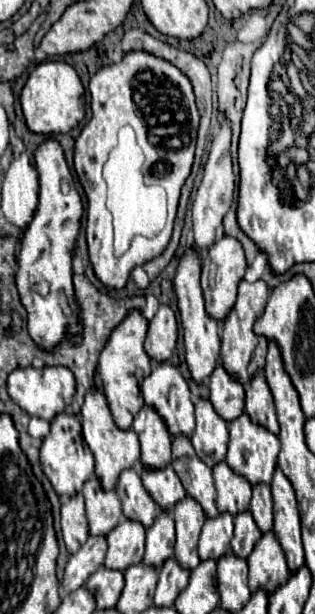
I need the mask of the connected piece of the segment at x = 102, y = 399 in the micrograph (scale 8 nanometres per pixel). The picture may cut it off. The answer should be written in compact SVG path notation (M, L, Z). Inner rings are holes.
M92 387L86 395L86 401L82 405L82 433L84 433L84 441L88 443L94 461L96 461L96 473L100 473L100 481L104 481L104 485L108 485L108 489L114 489L116 485L116 477L120 475L122 469L134 467L136 461L140 459L140 443L138 443L138 435L134 429L120 429L114 423L112 411L108 407L106 395L100 387Z

